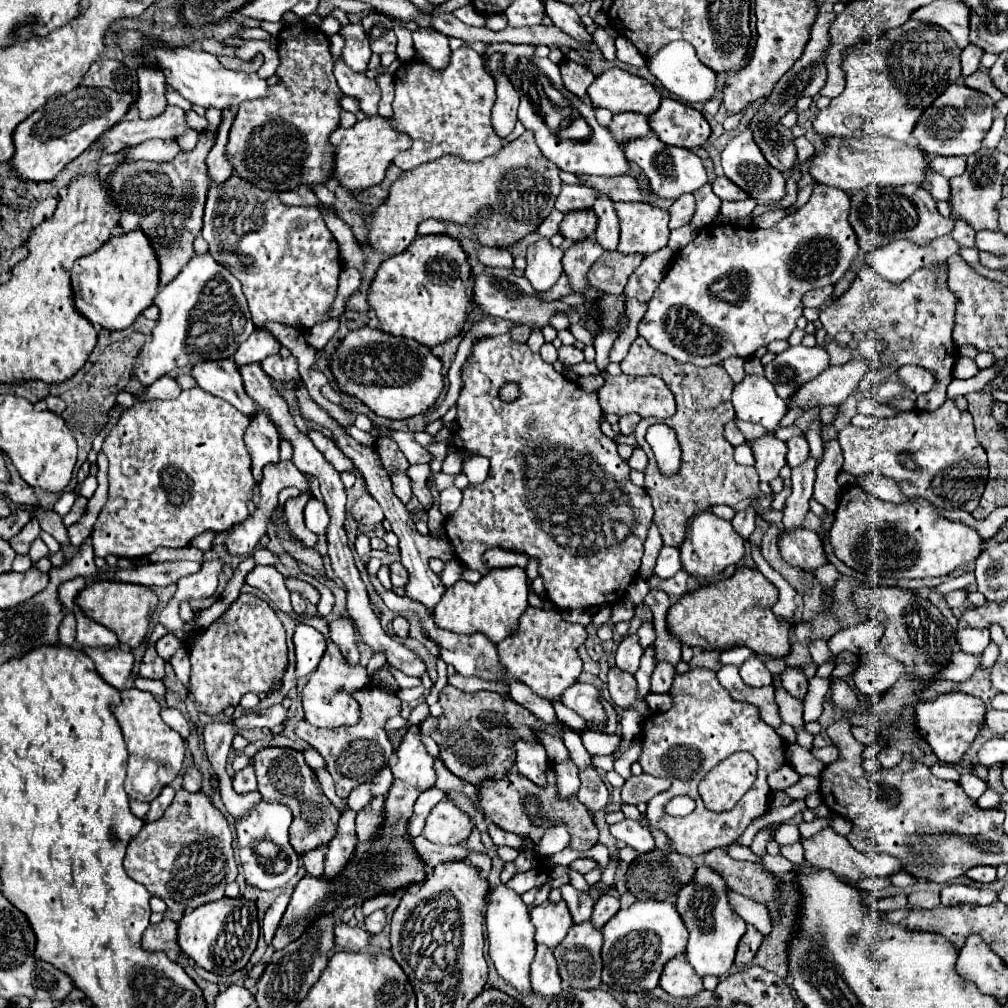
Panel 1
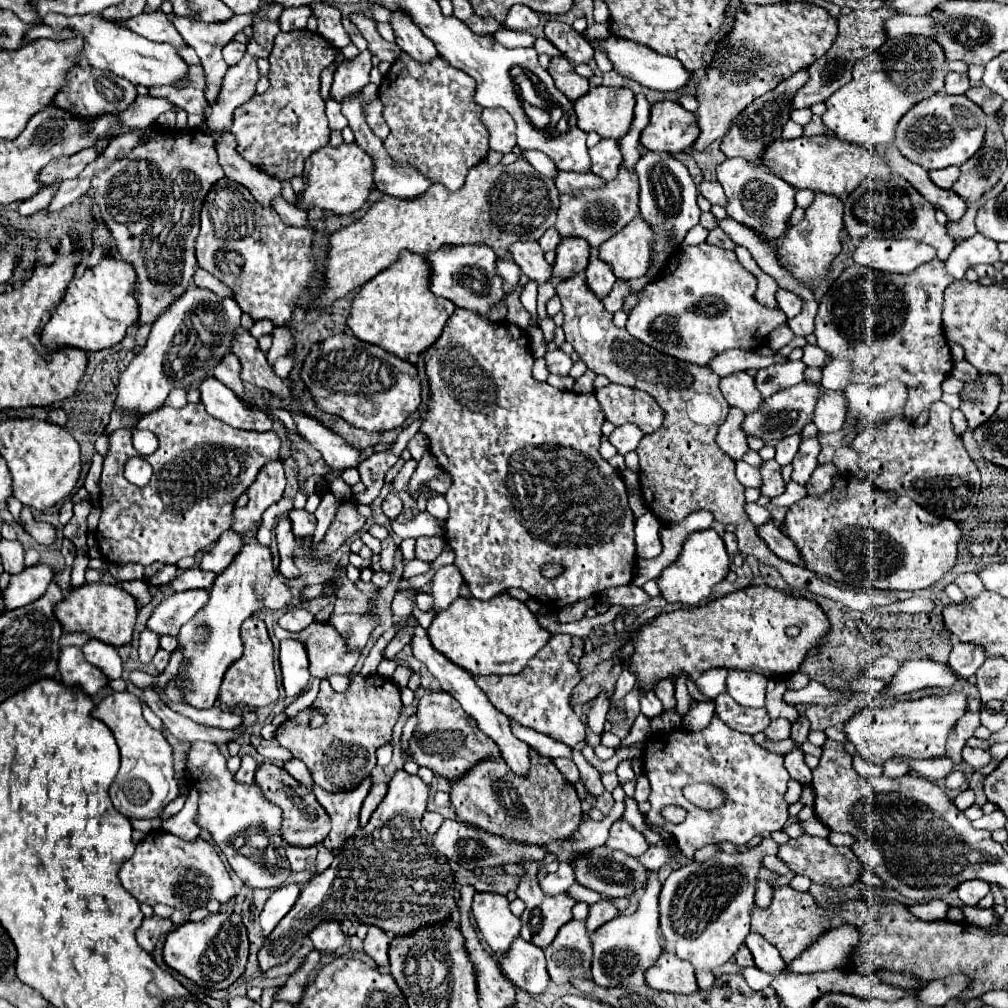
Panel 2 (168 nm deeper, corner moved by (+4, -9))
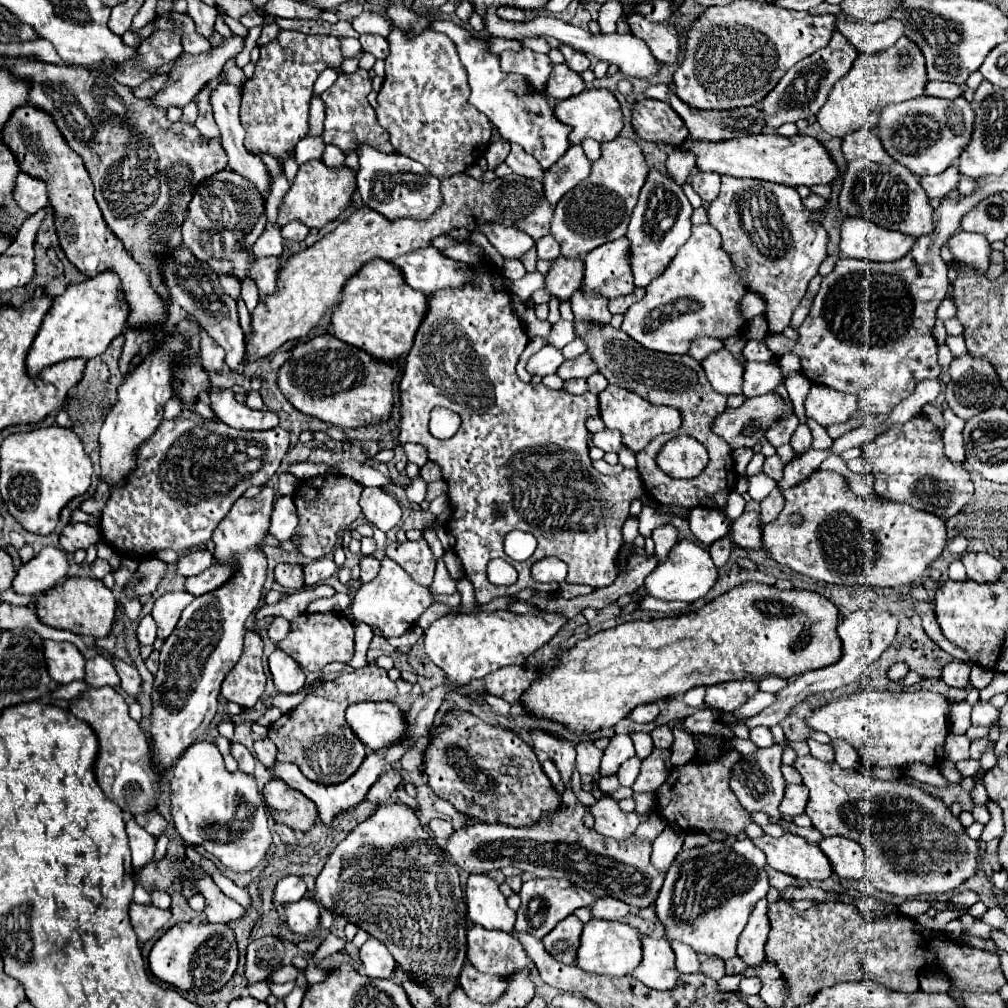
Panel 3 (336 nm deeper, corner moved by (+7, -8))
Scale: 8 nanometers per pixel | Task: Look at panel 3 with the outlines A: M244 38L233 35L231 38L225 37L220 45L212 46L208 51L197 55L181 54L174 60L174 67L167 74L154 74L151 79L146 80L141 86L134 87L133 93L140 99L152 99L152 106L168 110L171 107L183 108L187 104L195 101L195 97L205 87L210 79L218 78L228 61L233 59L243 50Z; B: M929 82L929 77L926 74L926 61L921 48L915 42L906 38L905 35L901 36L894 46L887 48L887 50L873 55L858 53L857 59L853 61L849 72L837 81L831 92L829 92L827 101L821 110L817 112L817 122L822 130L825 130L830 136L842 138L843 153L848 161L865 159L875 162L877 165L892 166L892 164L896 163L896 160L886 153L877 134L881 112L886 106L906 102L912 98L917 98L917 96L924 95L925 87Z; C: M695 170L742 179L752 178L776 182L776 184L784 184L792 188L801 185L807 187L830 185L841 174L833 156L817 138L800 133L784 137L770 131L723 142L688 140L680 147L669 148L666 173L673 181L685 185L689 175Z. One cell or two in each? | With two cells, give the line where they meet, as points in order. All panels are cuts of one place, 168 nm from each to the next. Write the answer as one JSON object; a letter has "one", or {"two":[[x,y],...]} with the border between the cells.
{"A":{"two":[[168,72],[168,82],[152,97],[153,99]]},"B":{"two":[[876,132],[863,126],[853,132],[849,132],[842,139]]},"C":{"two":[[680,148],[688,149],[693,153],[696,169]]}}

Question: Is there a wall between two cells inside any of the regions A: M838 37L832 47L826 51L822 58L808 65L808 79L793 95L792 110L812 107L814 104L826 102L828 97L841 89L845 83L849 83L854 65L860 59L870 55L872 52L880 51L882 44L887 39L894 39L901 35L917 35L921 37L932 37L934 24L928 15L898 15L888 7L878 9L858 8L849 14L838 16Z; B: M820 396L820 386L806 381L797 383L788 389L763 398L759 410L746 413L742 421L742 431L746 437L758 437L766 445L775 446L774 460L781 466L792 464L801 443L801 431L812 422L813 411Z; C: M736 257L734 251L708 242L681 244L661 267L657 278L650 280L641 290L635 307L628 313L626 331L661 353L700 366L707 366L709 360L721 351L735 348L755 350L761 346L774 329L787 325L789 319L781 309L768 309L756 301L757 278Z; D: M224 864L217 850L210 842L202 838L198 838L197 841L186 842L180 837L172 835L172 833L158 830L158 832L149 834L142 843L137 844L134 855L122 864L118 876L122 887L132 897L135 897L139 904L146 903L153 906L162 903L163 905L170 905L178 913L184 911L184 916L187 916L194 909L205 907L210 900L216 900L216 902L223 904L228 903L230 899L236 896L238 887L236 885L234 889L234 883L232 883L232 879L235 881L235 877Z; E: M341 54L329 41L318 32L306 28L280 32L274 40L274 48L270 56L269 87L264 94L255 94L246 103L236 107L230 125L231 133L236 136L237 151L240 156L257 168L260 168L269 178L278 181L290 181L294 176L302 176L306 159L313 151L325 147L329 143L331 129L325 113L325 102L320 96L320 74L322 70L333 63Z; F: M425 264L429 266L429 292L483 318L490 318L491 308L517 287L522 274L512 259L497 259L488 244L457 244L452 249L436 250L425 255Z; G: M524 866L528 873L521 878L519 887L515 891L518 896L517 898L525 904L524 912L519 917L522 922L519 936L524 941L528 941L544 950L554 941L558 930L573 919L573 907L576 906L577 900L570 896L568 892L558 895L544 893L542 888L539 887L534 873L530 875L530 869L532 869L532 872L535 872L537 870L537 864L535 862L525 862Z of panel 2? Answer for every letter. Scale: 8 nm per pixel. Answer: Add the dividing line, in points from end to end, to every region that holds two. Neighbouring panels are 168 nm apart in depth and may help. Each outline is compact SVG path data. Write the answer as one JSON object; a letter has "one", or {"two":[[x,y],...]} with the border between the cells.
{"A":{"two":[[895,14],[883,24],[883,31],[887,38]]},"B":{"two":[[800,433],[789,434],[773,444]]},"C":"one","D":"one","E":"one","F":{"two":[[497,259],[494,262],[495,272],[502,279],[501,286],[505,294]]},"G":"one"}

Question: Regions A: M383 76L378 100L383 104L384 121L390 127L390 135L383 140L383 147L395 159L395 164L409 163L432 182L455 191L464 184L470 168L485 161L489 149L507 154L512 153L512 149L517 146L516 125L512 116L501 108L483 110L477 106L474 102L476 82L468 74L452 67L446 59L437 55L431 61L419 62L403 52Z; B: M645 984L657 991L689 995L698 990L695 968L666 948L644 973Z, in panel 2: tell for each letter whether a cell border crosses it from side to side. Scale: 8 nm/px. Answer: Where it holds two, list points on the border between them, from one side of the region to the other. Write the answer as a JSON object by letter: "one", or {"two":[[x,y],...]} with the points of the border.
{"A":{"two":[[483,110],[480,115],[488,131],[488,145],[490,148]]},"B":"one"}

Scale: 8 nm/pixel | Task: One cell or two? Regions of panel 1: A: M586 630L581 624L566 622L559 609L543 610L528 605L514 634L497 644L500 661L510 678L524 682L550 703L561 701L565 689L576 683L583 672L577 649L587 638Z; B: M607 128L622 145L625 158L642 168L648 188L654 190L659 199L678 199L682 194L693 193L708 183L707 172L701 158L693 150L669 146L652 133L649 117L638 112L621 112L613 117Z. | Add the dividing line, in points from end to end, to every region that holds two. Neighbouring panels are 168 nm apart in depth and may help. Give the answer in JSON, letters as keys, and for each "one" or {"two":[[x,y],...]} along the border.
{"A":"one","B":{"two":[[652,133],[640,137],[631,137],[621,144]]}}

